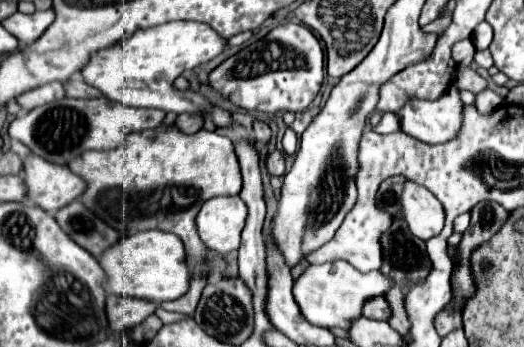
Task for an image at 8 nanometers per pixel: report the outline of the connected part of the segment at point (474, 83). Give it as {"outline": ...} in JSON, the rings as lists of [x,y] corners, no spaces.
{"outline":[[[459,66],[457,68],[457,74],[455,74],[455,80],[453,84],[459,88],[459,90],[469,90],[473,94],[479,94],[487,84],[485,80],[475,72],[471,70],[469,66]]]}

